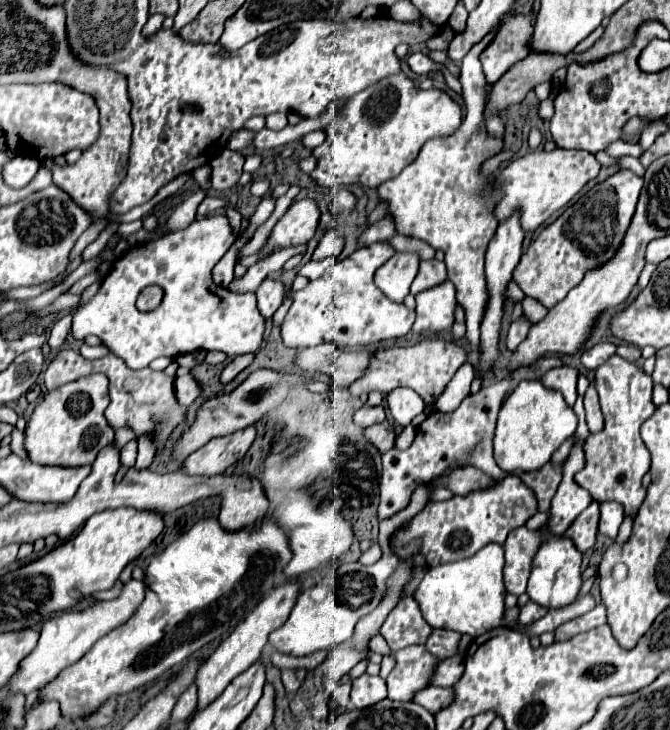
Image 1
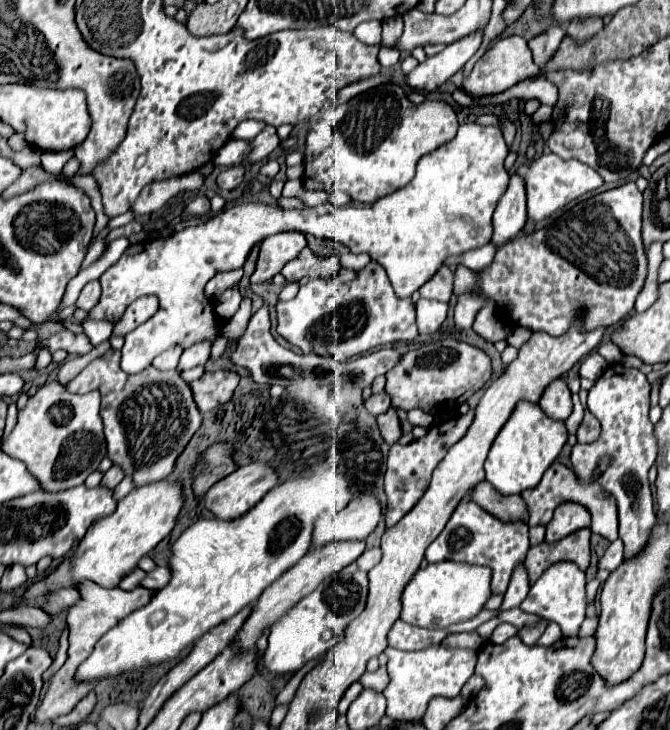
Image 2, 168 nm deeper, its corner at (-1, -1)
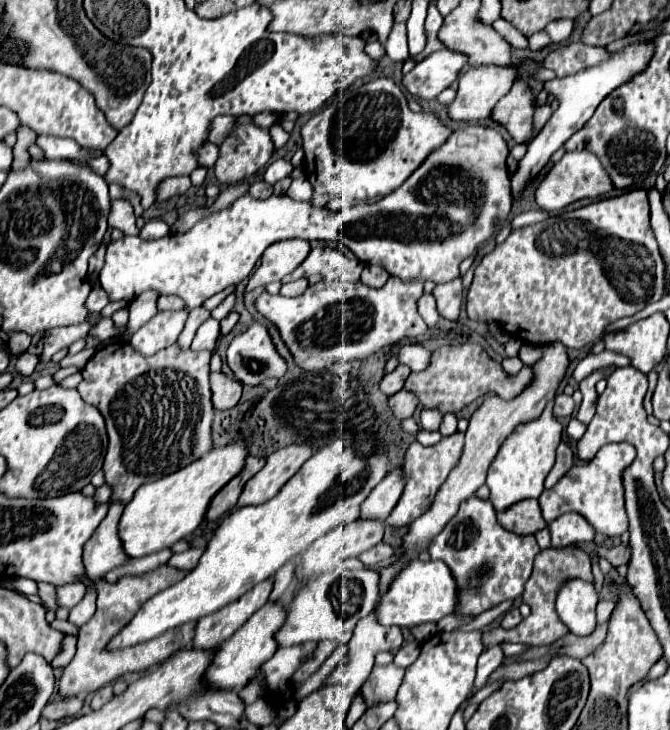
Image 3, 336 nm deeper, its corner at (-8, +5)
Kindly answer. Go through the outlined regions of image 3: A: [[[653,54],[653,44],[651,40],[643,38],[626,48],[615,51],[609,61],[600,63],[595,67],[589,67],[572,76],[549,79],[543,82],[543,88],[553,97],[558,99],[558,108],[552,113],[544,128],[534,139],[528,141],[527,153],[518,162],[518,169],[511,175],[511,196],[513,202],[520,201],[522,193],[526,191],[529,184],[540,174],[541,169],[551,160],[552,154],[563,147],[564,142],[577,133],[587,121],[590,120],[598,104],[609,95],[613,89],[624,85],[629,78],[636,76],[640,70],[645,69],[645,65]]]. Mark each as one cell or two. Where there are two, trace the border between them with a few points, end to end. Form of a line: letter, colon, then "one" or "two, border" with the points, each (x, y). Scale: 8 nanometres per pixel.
A: one

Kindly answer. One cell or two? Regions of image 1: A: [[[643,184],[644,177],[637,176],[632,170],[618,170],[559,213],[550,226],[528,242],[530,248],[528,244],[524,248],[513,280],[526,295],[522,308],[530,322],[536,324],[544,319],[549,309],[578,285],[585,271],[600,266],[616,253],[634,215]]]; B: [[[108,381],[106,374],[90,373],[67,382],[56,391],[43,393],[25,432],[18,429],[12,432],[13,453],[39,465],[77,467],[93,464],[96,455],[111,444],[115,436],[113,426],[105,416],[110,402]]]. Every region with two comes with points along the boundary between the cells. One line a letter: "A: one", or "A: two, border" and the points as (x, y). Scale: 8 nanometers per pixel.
A: two, border (526, 296), (535, 297), (548, 309)
B: two, border (24, 433), (22, 442), (29, 460)

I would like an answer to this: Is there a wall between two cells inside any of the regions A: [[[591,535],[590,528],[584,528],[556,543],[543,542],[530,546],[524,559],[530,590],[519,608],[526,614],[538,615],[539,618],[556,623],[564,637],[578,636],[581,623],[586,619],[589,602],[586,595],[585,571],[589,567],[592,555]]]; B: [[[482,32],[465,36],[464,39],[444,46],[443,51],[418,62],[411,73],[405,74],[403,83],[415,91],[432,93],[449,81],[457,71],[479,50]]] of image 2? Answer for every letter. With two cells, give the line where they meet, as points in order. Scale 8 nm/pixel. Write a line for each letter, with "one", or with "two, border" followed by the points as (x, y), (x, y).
A: two, border (584, 572), (573, 562), (560, 561), (549, 566), (532, 586)
B: one

